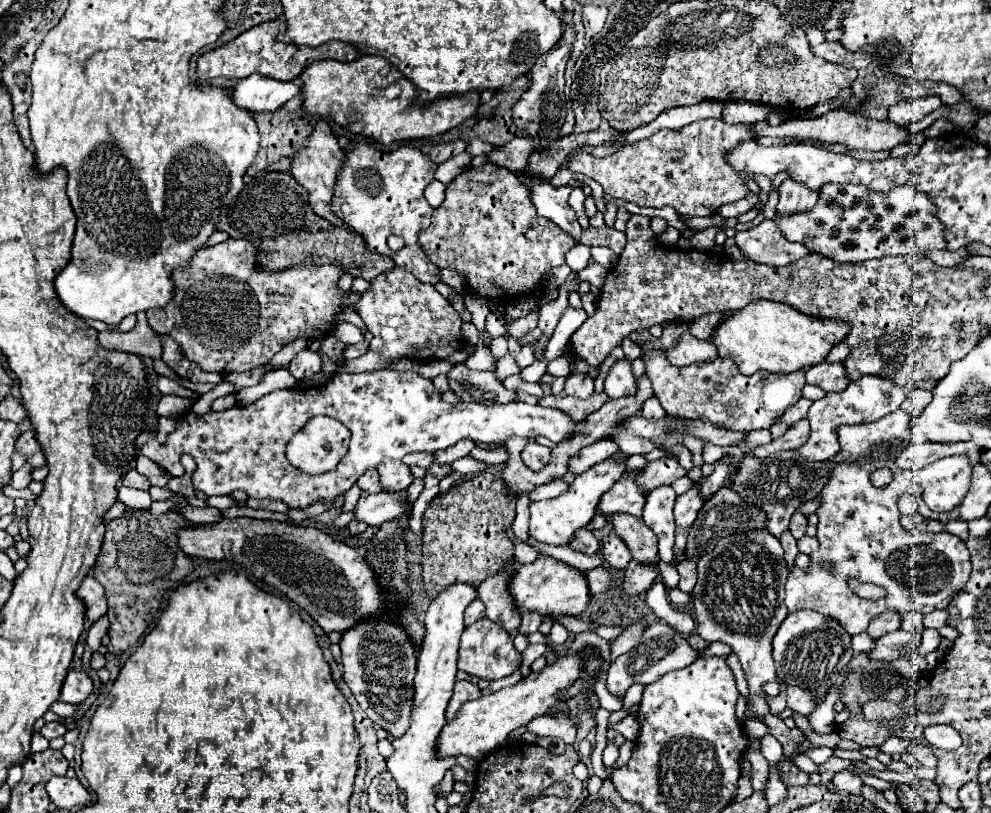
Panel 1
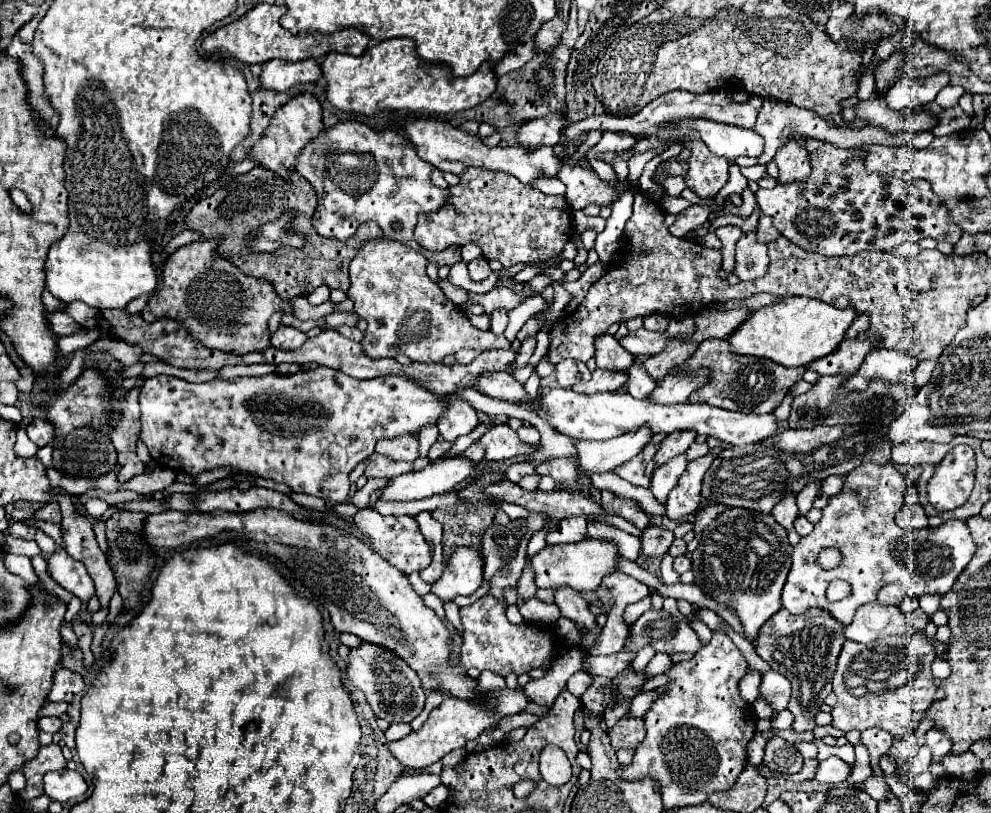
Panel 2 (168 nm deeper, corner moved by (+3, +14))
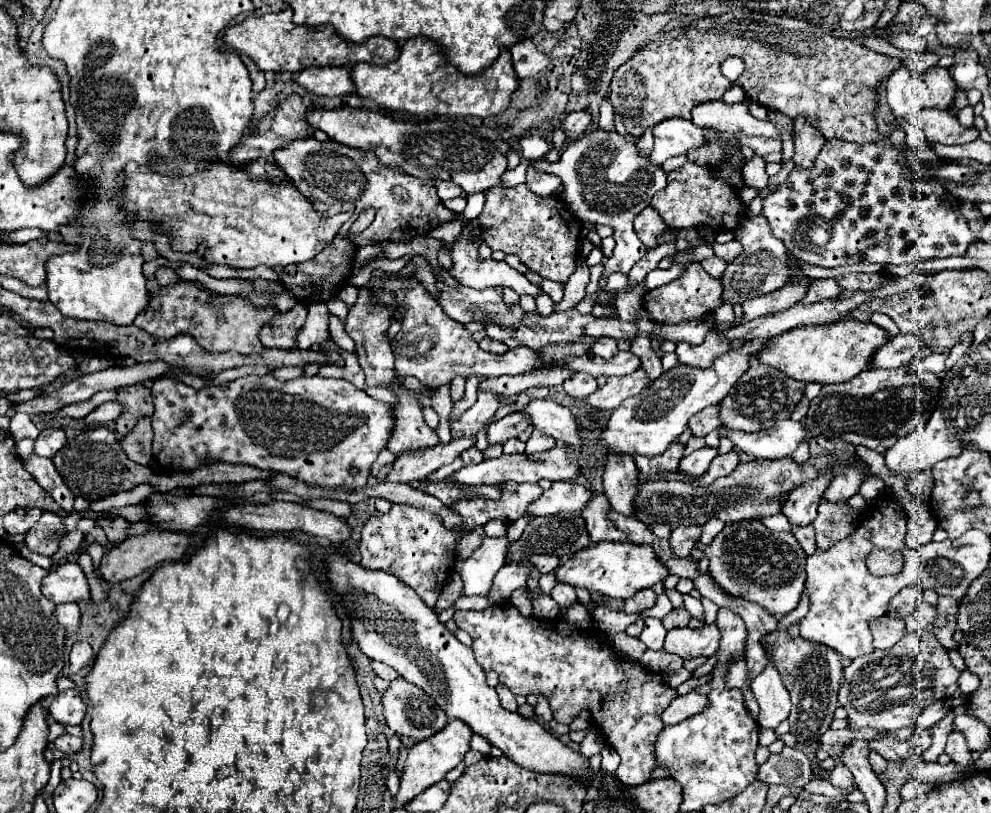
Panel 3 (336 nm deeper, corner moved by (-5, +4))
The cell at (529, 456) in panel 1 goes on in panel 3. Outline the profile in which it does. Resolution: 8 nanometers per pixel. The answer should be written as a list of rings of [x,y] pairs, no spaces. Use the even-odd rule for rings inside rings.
[[[533,430],[531,438],[527,440],[527,454],[533,454],[533,452],[545,452],[545,450],[551,450],[555,446],[555,440],[539,430]]]

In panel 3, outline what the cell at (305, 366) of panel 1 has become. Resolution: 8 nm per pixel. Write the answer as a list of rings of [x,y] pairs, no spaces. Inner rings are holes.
[[[297,302],[295,308],[291,308],[285,314],[277,314],[263,330],[261,330],[261,342],[265,348],[277,348],[277,350],[293,350],[297,348],[297,334],[307,318],[305,304]]]

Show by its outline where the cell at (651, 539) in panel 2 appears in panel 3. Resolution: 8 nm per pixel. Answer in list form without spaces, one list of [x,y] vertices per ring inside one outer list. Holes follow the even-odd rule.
[[[679,526],[671,532],[671,552],[677,558],[687,558],[695,546],[695,540],[699,540],[701,526]]]

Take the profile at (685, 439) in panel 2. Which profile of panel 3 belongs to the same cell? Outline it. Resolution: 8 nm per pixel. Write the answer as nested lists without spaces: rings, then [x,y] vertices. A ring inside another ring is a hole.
[[[707,406],[707,410],[695,414],[689,420],[689,428],[691,428],[693,436],[697,436],[697,438],[705,438],[709,432],[717,430],[719,426],[721,426],[721,420],[719,420],[719,408],[717,406]]]

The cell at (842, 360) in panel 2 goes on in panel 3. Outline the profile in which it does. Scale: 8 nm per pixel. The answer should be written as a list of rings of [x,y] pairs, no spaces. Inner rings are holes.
[[[895,336],[889,338],[871,356],[871,368],[899,368],[913,356],[927,356],[929,350],[919,336]]]

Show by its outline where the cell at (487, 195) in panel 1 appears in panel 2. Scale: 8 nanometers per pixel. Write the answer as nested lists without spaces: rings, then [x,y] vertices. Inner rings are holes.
[[[479,168],[465,170],[465,174],[461,174],[461,182],[449,188],[449,194],[451,202],[447,202],[443,210],[419,218],[415,226],[415,240],[425,250],[441,252],[447,246],[463,246],[467,242],[477,242],[483,248],[483,256],[487,260],[499,260],[505,268],[509,268],[519,262],[543,262],[553,256],[559,256],[563,252],[565,242],[571,240],[571,208],[567,206],[567,200],[563,196],[541,194],[539,190],[533,190],[517,178],[511,178],[511,174],[507,172],[487,172]]]

